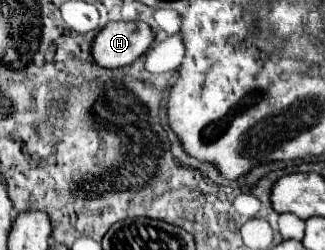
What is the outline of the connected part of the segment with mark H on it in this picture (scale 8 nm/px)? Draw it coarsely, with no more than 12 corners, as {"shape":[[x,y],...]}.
{"shape":[[143,21],[107,23],[91,43],[99,67],[139,59],[155,33]]}

